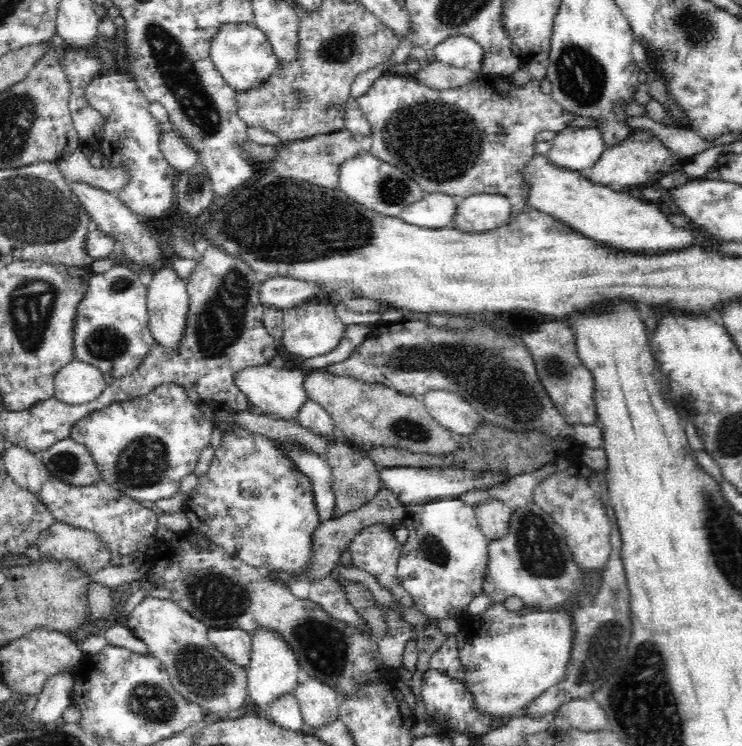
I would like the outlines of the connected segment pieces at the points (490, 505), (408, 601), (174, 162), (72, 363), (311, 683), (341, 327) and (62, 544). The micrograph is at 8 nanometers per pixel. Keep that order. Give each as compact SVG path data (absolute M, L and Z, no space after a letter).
M485 499L473 506L478 524L487 539L502 536L508 528L512 510L500 499Z
M374 525L359 532L349 546L348 554L352 556L352 565L370 573L382 588L391 592L400 608L412 608L415 605L414 597L398 581L398 564L402 554L403 544L396 541L393 528L386 525Z
M174 128L170 132L160 132L158 148L167 163L173 166L177 173L190 170L198 163L196 152L184 143L179 132Z
M74 357L55 372L53 385L53 395L58 400L66 404L80 404L94 400L106 386L106 380L100 368Z
M308 676L300 680L294 693L301 706L303 722L310 726L320 726L338 716L338 698L341 690L330 686L317 676Z
M310 301L306 304L284 309L282 314L283 337L280 344L288 352L298 354L305 359L326 356L329 352L334 352L340 346L347 331L347 324L338 318L335 306L331 303L324 305L317 301Z
M55 520L39 532L34 543L41 554L58 560L71 558L90 575L112 562L112 549L101 534L65 522Z

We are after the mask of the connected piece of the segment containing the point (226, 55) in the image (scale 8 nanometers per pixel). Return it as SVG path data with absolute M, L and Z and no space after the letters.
M254 22L224 24L220 32L214 35L211 44L211 55L216 68L222 73L226 82L237 92L241 92L266 80L278 65L269 36L262 32Z

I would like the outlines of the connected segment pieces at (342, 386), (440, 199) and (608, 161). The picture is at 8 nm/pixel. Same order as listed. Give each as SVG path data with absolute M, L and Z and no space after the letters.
M321 369L308 372L305 389L308 398L328 411L336 431L345 441L366 447L399 447L410 452L428 454L450 453L457 448L460 436L434 420L421 396L398 392L378 382L336 376Z
M426 192L422 198L407 204L400 216L408 224L423 228L453 227L462 197L449 192Z
M640 131L635 137L621 145L605 148L600 158L590 166L590 170L586 168L582 171L582 175L598 186L610 187L618 191L630 185L644 184L651 180L657 181L665 172L683 163L681 158L675 157L666 147L662 146L662 143L652 136L652 133Z

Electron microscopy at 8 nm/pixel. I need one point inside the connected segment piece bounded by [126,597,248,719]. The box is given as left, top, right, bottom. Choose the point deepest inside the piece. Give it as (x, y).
(202, 674)

